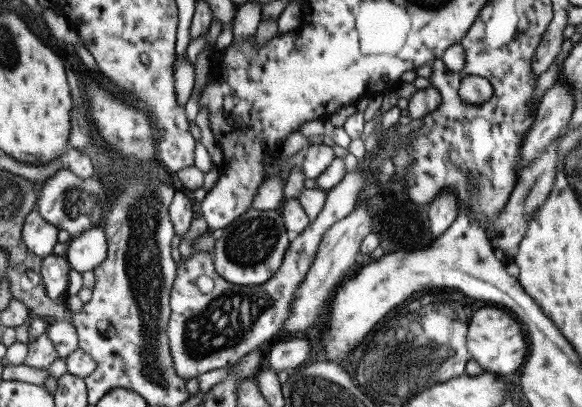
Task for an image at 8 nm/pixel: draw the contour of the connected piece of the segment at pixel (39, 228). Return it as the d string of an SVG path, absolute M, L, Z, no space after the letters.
M35 210L26 214L20 230L24 245L39 258L46 257L52 252L52 248L57 244L58 227L49 224Z

